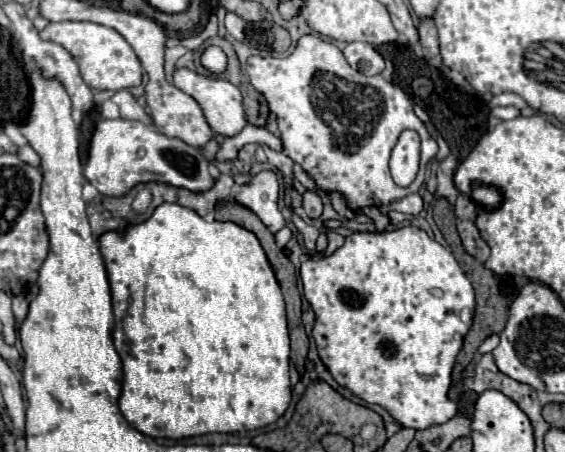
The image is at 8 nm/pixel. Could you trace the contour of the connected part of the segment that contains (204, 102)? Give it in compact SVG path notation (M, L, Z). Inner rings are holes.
M179 68L179 70L175 70L173 84L179 90L183 90L185 94L189 94L201 106L201 110L203 110L203 114L207 118L207 124L211 126L211 130L215 134L231 138L231 136L237 136L247 126L241 92L231 82L227 82L223 78L213 78L213 76L201 76L201 74L197 74L193 70L187 70L187 68Z

